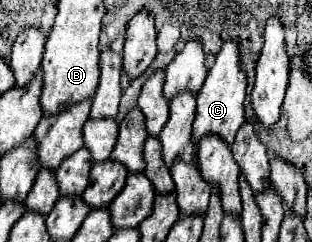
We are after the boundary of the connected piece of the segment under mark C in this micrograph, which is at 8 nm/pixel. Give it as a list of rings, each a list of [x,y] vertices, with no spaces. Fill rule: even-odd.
[[[229,40],[223,44],[221,52],[217,54],[215,64],[205,78],[205,84],[203,84],[201,92],[197,94],[197,112],[195,112],[193,138],[191,138],[195,144],[195,152],[197,152],[199,140],[209,134],[219,136],[227,144],[233,142],[237,130],[245,122],[245,112],[243,112],[245,88],[247,88],[247,82],[245,82],[245,72],[239,66],[239,48],[237,48],[235,40]]]

